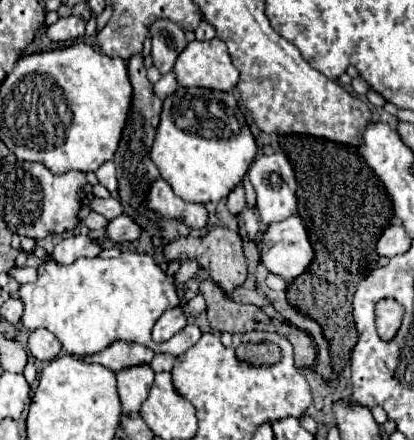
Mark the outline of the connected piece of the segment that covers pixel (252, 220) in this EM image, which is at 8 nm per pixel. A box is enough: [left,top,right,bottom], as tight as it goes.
[242,207,258,241]

